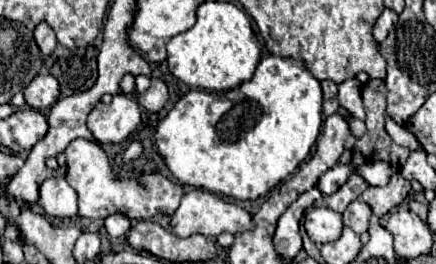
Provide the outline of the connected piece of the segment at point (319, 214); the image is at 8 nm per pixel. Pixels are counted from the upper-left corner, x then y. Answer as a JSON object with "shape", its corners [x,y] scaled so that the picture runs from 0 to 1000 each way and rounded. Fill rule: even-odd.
{"shape":[[[718,780],[695,818],[695,856],[704,871],[704,894],[722,924],[768,917],[782,894],[787,841],[782,811],[750,788],[750,780]]]}

